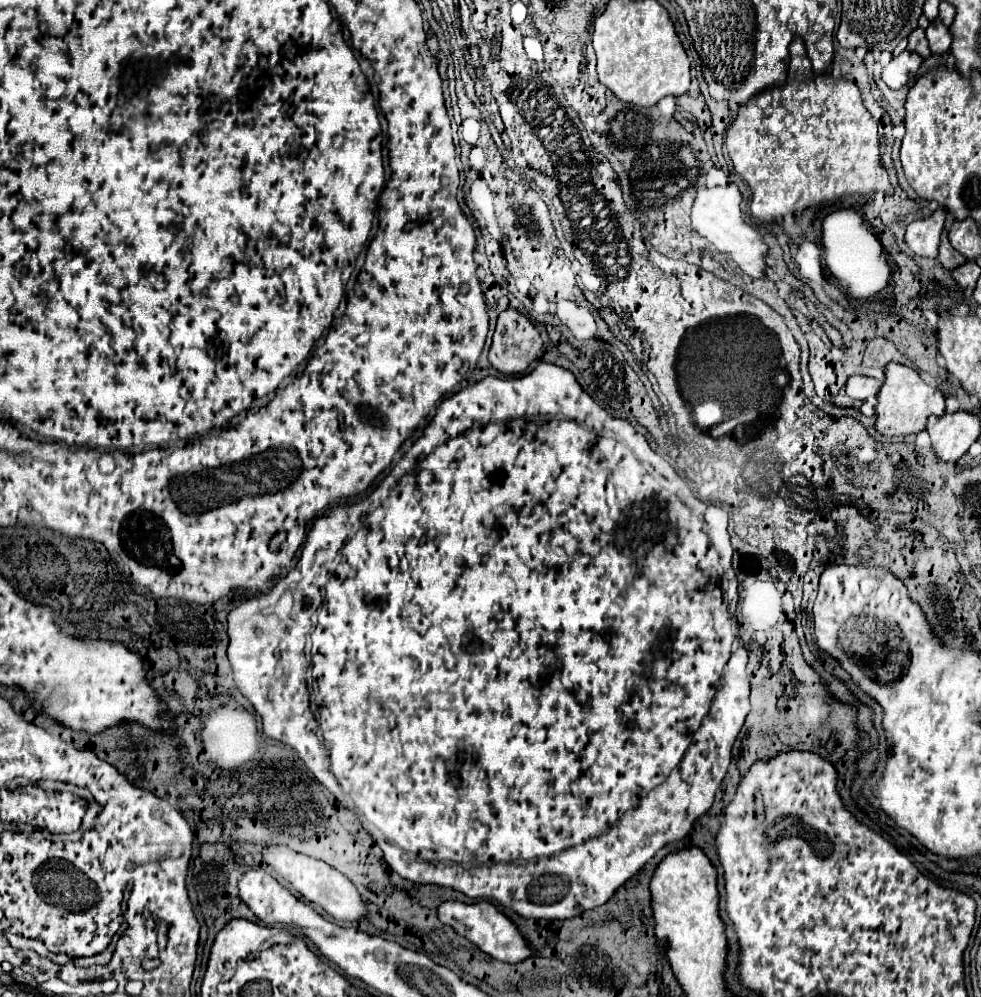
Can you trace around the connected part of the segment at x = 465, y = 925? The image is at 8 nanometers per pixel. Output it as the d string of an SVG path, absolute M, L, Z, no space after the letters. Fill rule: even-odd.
M482 900L476 904L462 904L462 902L444 902L438 908L438 918L452 926L460 936L468 938L472 944L476 944L482 952L486 952L488 956L508 962L508 964L518 964L530 956L534 956L534 950L528 946L526 938L520 934L518 926L506 916L502 914L492 902Z

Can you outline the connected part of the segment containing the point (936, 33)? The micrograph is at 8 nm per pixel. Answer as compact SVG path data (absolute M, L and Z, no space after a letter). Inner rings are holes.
M940 18L930 22L930 26L926 28L926 38L928 38L932 54L944 54L950 50L952 34L950 34L950 28L946 28Z

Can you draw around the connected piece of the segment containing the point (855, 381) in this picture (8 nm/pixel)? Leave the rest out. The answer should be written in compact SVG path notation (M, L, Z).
M856 374L848 380L846 384L846 392L848 396L856 398L856 400L866 400L870 396L876 396L878 390L882 386L882 380L876 380L876 378L868 378L868 376L862 376L862 374Z

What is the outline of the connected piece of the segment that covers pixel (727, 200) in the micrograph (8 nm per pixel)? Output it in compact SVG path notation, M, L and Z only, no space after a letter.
M734 184L728 186L716 186L716 188L700 188L696 202L692 206L692 226L694 230L708 238L720 252L728 254L744 274L752 278L764 278L764 268L766 268L766 256L768 256L768 246L764 244L760 232L756 232L740 212L740 190Z

